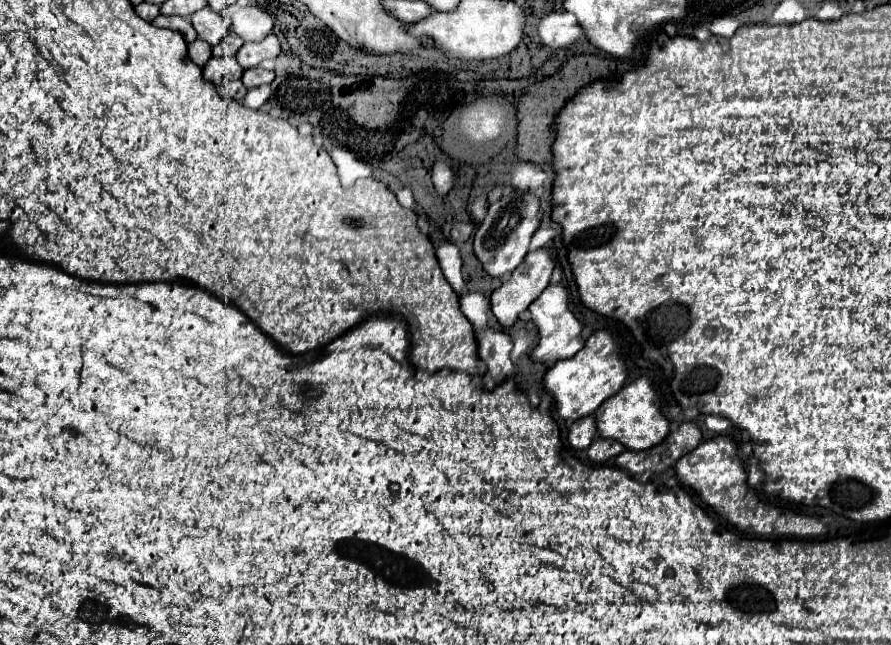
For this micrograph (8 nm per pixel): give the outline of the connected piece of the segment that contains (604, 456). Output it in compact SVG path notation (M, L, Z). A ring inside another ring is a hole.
M639 377L637 381L623 387L617 395L607 399L607 403L603 403L603 407L595 411L595 417L601 437L595 437L587 451L589 459L595 463L605 463L611 457L617 457L625 447L631 451L651 449L669 435L669 421L663 415L663 403L657 395L655 383L649 377Z

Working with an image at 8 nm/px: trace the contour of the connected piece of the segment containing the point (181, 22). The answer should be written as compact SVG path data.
M159 15L155 21L153 21L155 27L167 27L167 29L173 29L173 31L179 31L187 43L193 43L197 39L197 31L195 27L191 25L189 19L185 17L165 17L165 15Z

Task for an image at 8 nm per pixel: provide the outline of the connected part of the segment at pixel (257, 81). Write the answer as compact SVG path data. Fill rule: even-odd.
M263 67L245 69L245 71L243 71L243 77L241 77L241 81L245 83L247 89L257 87L257 85L263 85L263 83L271 83L273 79L275 79L275 73L273 73L273 71L267 71L267 69L263 69Z

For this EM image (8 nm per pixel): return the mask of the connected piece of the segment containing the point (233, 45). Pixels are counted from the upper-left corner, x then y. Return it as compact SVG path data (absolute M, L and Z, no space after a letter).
M229 31L229 35L227 35L217 47L213 47L213 55L215 55L215 57L235 55L235 53L241 49L243 43L245 43L245 41L243 41L239 35L233 35L233 31Z

